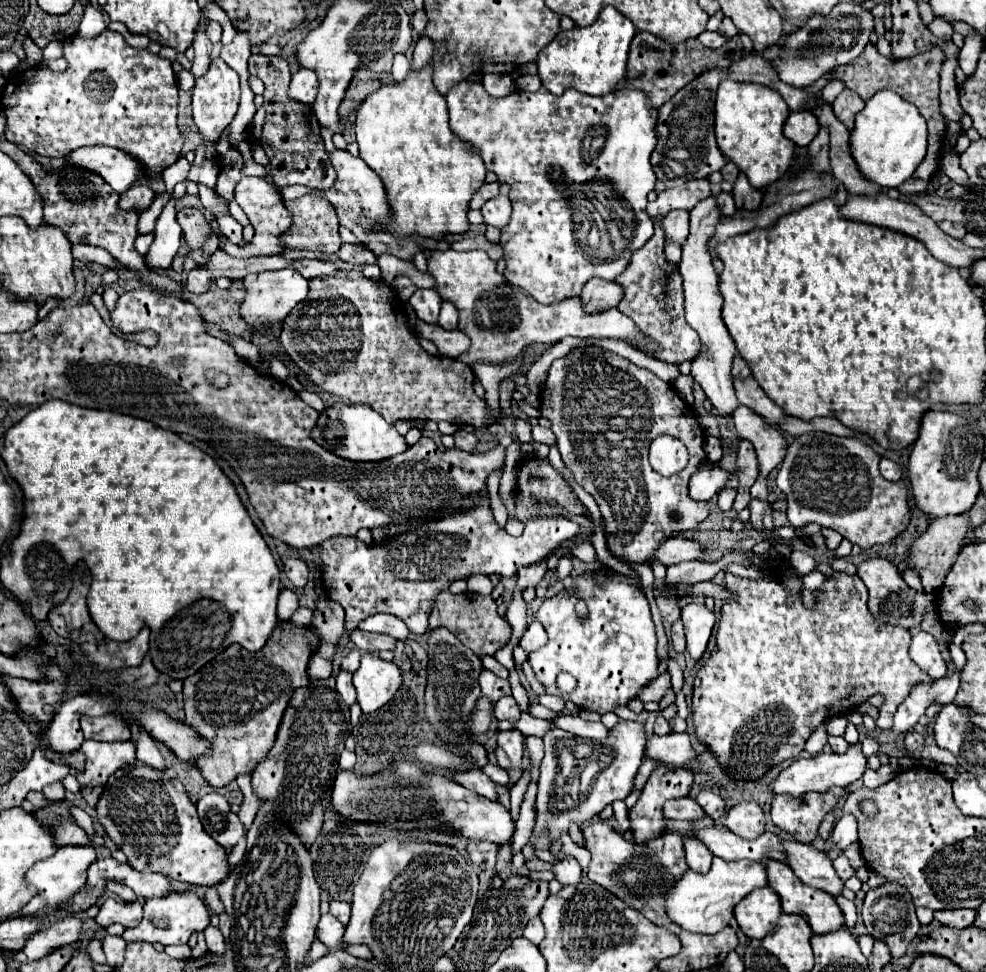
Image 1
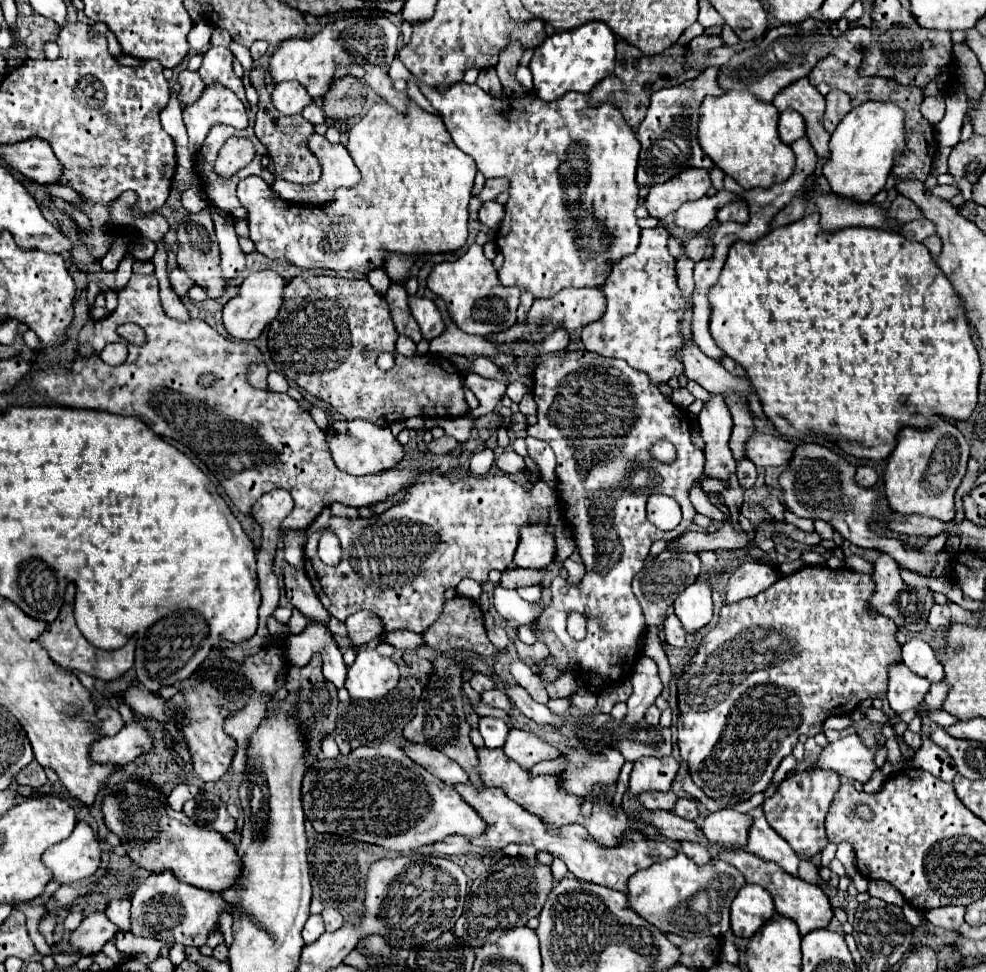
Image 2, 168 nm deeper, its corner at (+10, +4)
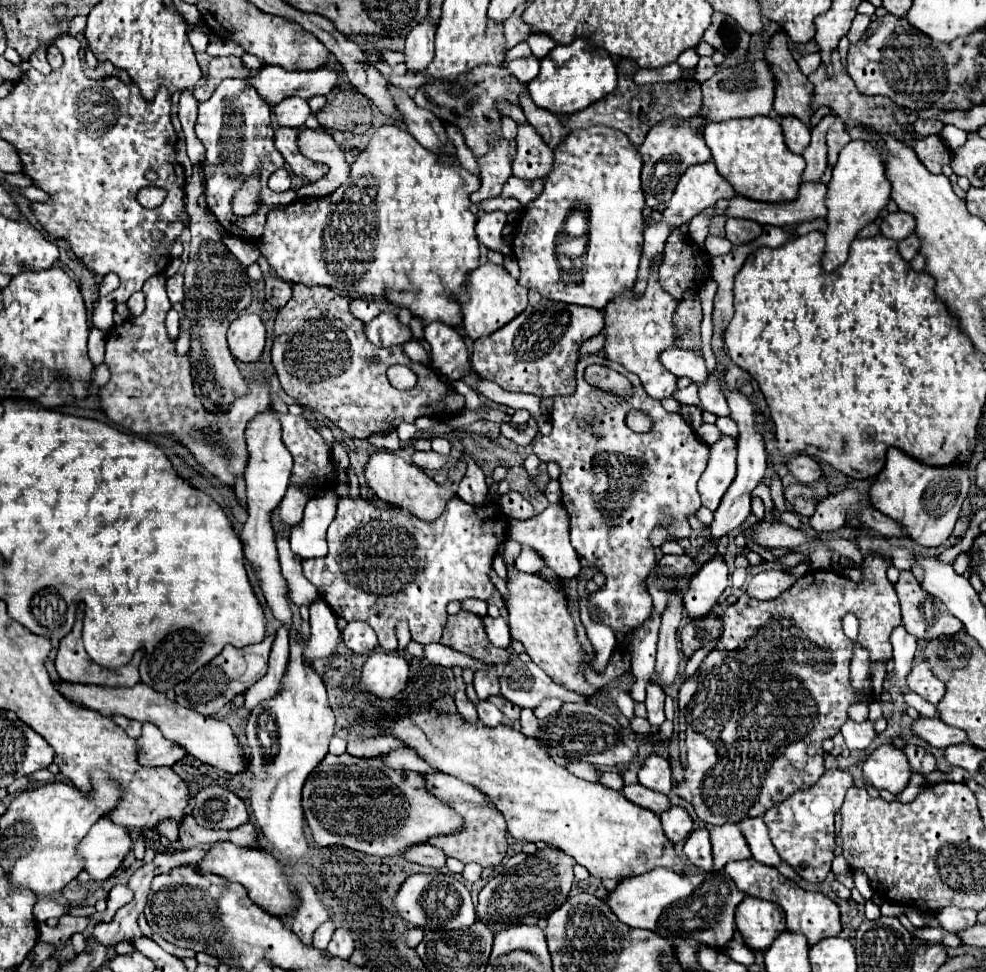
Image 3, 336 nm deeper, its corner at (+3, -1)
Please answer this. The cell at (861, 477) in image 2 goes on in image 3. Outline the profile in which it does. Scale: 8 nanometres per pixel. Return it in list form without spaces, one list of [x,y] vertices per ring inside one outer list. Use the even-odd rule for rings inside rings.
[[[845,489],[839,495],[827,497],[817,505],[815,515],[809,519],[809,525],[815,529],[815,533],[831,533],[841,529],[845,523],[845,513],[849,507],[855,507],[859,503],[859,495],[853,489]]]

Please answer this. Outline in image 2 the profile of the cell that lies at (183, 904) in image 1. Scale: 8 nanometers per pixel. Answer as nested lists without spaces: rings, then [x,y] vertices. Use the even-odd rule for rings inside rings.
[[[170,872],[150,874],[144,884],[132,896],[132,910],[130,910],[130,932],[134,936],[156,938],[166,944],[184,944],[184,946],[202,946],[208,938],[208,932],[218,922],[220,910],[230,910],[224,900],[216,892],[200,890],[196,886],[184,884],[176,880]]]

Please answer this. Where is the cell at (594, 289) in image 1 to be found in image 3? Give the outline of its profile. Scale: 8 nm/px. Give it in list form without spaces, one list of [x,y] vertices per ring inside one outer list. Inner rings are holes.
[[[541,299],[537,305],[529,305],[503,329],[477,339],[471,363],[481,379],[495,381],[505,391],[533,393],[537,397],[573,395],[579,347],[599,331],[603,331],[601,311]]]

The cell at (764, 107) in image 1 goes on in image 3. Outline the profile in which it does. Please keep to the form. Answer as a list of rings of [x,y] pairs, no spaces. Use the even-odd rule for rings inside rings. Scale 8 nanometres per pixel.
[[[749,117],[707,123],[703,129],[703,139],[713,155],[719,175],[733,185],[737,195],[765,203],[787,203],[797,199],[805,161],[801,155],[795,155],[787,149],[777,119]]]

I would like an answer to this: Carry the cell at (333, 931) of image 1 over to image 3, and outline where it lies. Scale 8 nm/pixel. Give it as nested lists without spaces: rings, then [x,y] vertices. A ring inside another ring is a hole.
[[[325,921],[323,925],[319,925],[319,927],[315,929],[315,933],[313,933],[313,947],[325,951],[325,949],[327,949],[327,943],[329,943],[331,937],[333,937],[333,931],[335,931],[333,921]]]

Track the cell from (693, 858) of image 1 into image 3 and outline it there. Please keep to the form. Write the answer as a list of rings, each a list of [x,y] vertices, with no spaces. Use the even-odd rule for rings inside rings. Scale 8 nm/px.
[[[695,829],[689,835],[689,839],[685,841],[685,855],[695,867],[713,871],[713,855],[711,855],[711,841],[707,829]]]

